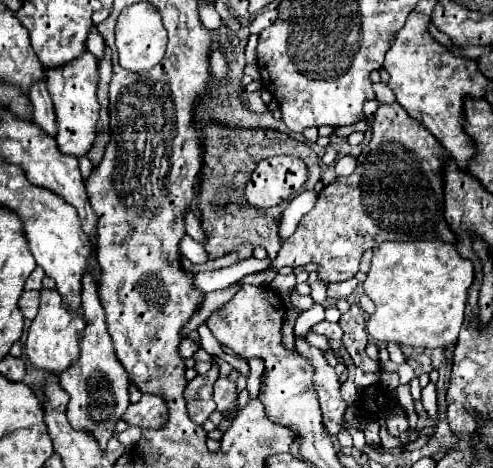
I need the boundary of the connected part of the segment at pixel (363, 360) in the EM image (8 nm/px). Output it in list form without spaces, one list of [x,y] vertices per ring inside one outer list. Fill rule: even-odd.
[[[353,304],[347,312],[341,314],[339,324],[343,328],[343,346],[349,352],[349,356],[353,358],[355,366],[359,366],[361,370],[369,370],[369,372],[377,372],[379,364],[373,362],[367,354],[365,354],[365,346],[367,346],[367,332],[365,332],[365,312]]]

